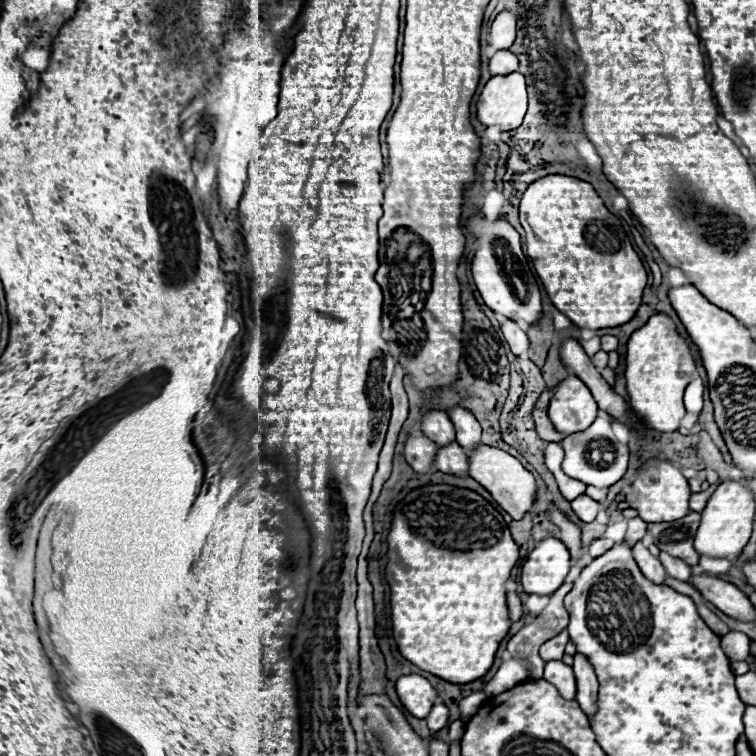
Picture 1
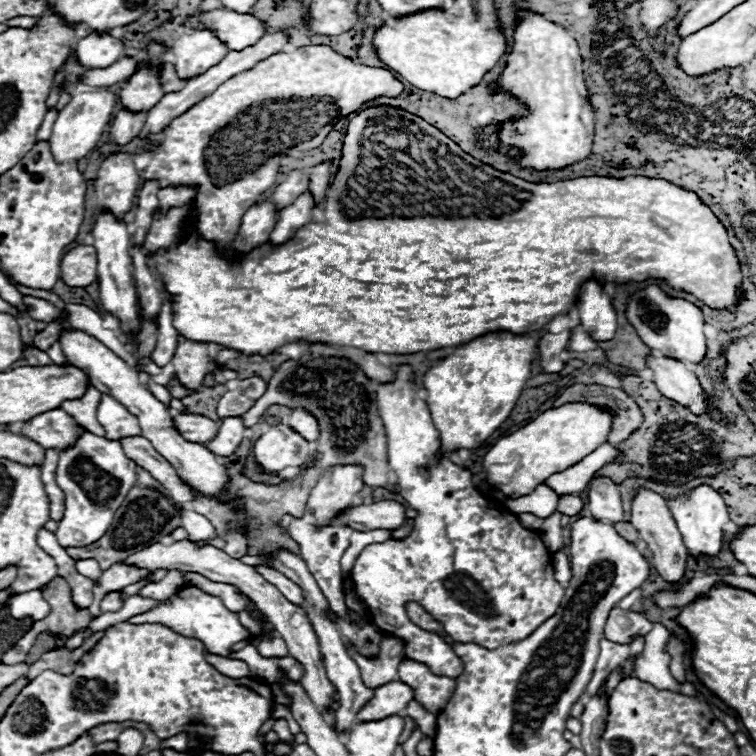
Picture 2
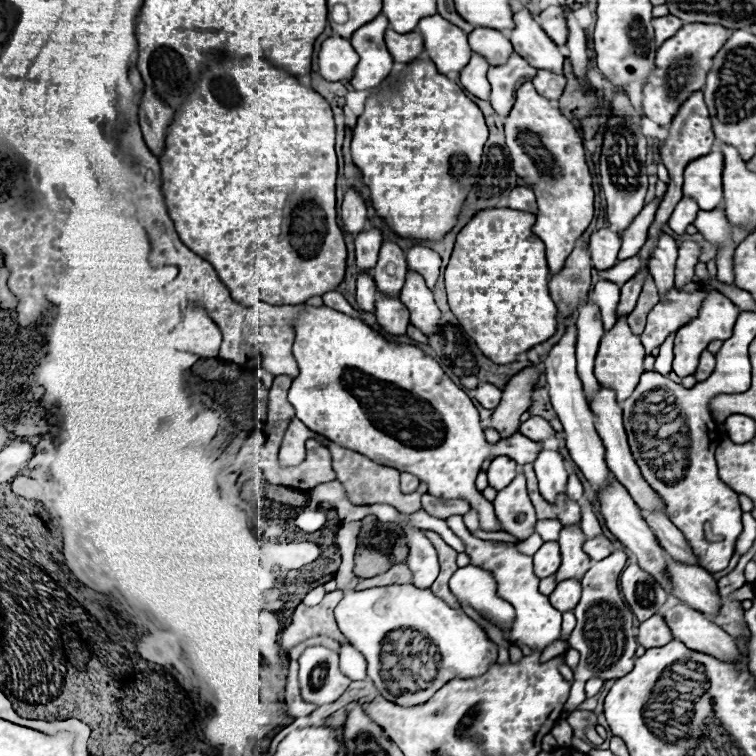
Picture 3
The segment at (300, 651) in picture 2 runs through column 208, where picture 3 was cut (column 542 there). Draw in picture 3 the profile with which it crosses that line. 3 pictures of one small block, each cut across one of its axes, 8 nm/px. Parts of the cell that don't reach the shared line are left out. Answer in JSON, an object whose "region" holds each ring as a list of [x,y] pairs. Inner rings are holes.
{"region":[[[544,542],[544,546],[534,554],[534,574],[542,580],[552,576],[560,564],[560,546],[556,542]]]}

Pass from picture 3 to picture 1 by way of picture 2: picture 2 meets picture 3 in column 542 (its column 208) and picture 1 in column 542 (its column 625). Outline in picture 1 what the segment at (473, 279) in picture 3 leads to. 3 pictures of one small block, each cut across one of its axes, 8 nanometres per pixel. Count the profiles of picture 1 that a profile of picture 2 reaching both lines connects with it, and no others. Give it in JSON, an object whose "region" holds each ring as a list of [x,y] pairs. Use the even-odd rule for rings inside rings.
{"region":[[[550,174],[528,186],[520,202],[526,250],[552,304],[578,328],[616,328],[634,318],[646,270],[620,220],[608,212],[592,184]]]}

